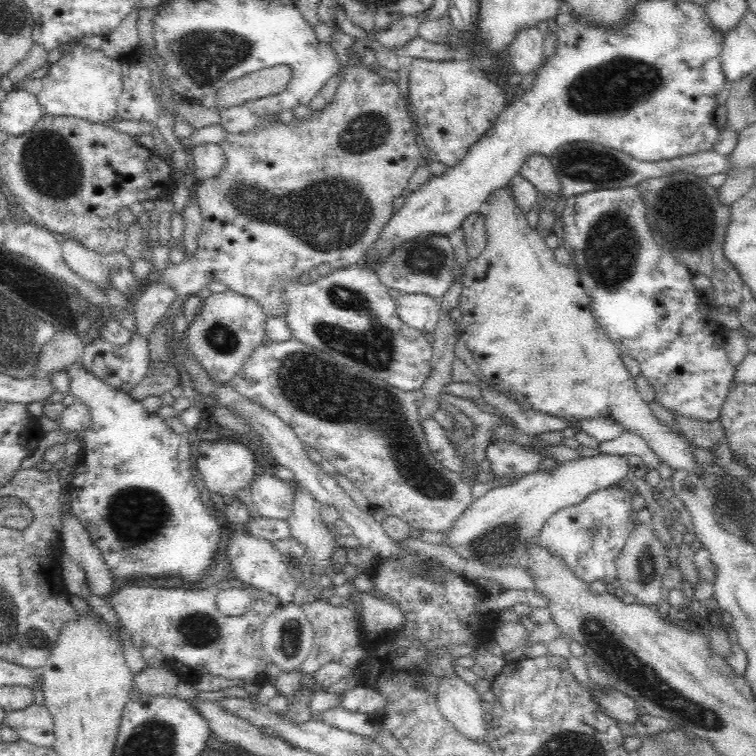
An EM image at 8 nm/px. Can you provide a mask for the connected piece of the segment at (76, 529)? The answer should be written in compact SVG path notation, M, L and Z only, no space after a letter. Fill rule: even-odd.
M62 507L60 508L60 515L62 515L62 532L61 542L65 551L78 563L80 569L86 573L86 583L88 583L88 589L90 593L96 594L96 596L105 599L113 594L114 591L114 577L111 574L110 568L104 559L102 559L102 553L98 550L96 545L92 544L92 539L88 534L88 531L84 528L84 525L75 517L75 514L71 512L63 515Z

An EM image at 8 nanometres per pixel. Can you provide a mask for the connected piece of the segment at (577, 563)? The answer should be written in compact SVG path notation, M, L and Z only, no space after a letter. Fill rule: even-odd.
M616 485L590 492L580 504L554 512L541 528L537 544L551 548L574 573L574 577L588 584L596 581L610 584L617 580L615 563L618 552L624 548L626 540L630 538L636 520L641 523L651 520L651 513L647 507L637 512L635 520L630 519L632 498L633 495ZM594 526L597 528L595 531L592 529Z

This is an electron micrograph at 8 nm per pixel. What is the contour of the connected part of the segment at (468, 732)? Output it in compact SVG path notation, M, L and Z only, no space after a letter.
M453 670L450 677L439 678L435 696L440 713L460 735L474 742L485 742L487 725L482 710L482 700L473 685L466 683Z

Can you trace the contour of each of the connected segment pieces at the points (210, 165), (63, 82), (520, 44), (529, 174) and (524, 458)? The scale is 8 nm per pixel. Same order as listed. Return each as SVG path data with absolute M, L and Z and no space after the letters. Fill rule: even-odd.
M200 144L192 149L192 181L214 179L223 172L226 156L218 144Z
M78 42L49 67L48 73L41 78L41 83L42 91L36 96L42 115L70 116L92 123L106 123L117 116L118 100L123 92L121 61L120 58L112 59L106 56L101 48L91 49Z
M536 25L528 28L524 28L524 30L520 30L518 34L516 34L514 40L508 44L508 52L510 58L512 60L512 66L514 66L514 70L518 74L528 74L532 71L537 71L538 68L545 62L545 57L542 54L544 52L544 44L542 41L545 38L545 34L540 31Z
M544 155L527 157L519 174L522 179L530 181L536 187L537 192L544 196L556 196L561 191L560 181L550 163L550 158Z
M492 439L486 447L485 457L490 462L490 472L498 480L522 477L542 464L542 457L536 449L505 439Z

